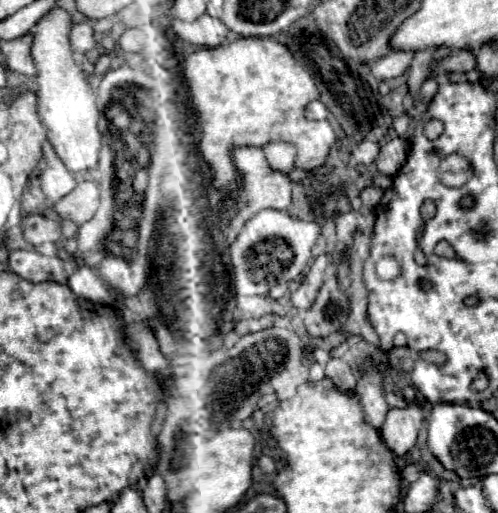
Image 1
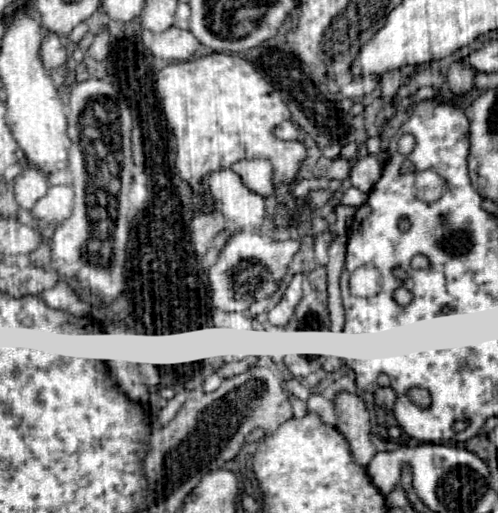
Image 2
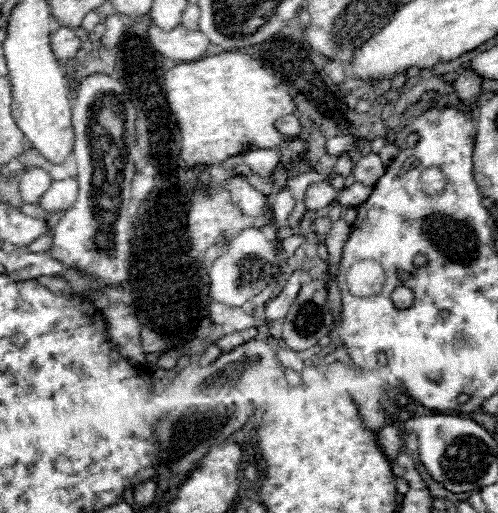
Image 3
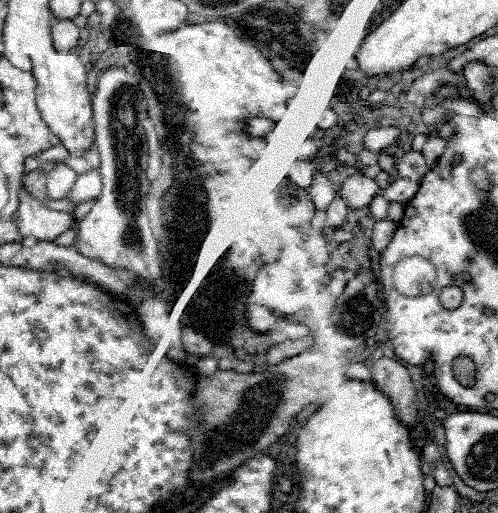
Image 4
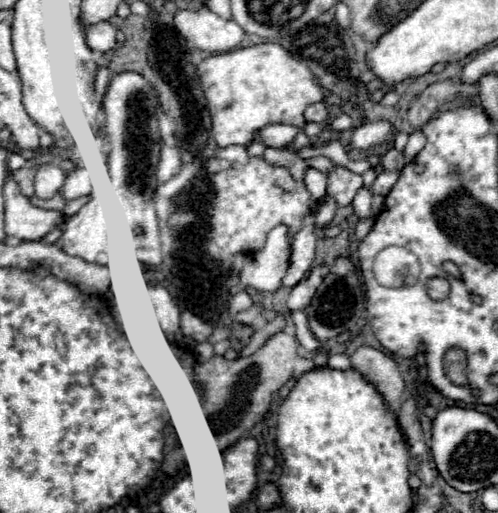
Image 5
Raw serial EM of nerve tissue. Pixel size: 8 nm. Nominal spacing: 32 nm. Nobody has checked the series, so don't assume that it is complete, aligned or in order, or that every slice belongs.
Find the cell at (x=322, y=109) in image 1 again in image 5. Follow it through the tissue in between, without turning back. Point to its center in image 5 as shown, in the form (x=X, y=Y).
(x=318, y=112)

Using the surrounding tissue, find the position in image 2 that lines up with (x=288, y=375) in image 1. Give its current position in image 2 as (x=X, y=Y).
(x=272, y=415)

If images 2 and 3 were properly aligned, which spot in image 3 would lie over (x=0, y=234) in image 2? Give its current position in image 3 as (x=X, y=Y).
(x=2, y=225)

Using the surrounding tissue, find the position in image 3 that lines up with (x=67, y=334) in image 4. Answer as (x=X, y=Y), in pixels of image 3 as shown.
(x=43, y=339)

